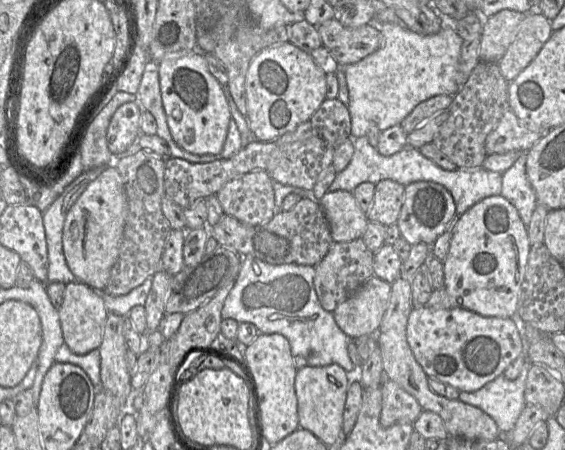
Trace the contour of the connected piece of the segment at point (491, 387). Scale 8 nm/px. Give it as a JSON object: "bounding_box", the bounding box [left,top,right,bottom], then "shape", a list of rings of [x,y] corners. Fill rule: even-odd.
{"bounding_box":[458,312,533,434],"shape":[[[516,312],[511,318],[515,323],[521,337],[522,354],[525,358],[525,363],[520,375],[514,380],[509,380],[504,375],[498,376],[496,379],[487,383],[479,390],[475,392],[460,392],[458,397],[458,400],[461,402],[476,406],[488,414],[496,422],[499,430],[501,431],[501,434],[509,434],[512,431],[521,412],[526,407],[524,398],[526,379],[528,372],[533,364],[528,358],[528,349],[530,343],[526,335],[526,323],[518,312]]]}

